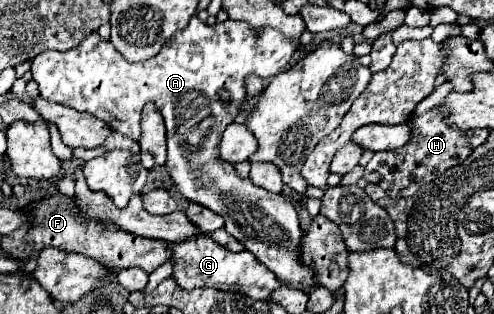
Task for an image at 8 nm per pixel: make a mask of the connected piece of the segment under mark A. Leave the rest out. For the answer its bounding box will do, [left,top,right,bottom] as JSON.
[30,17,316,293]

